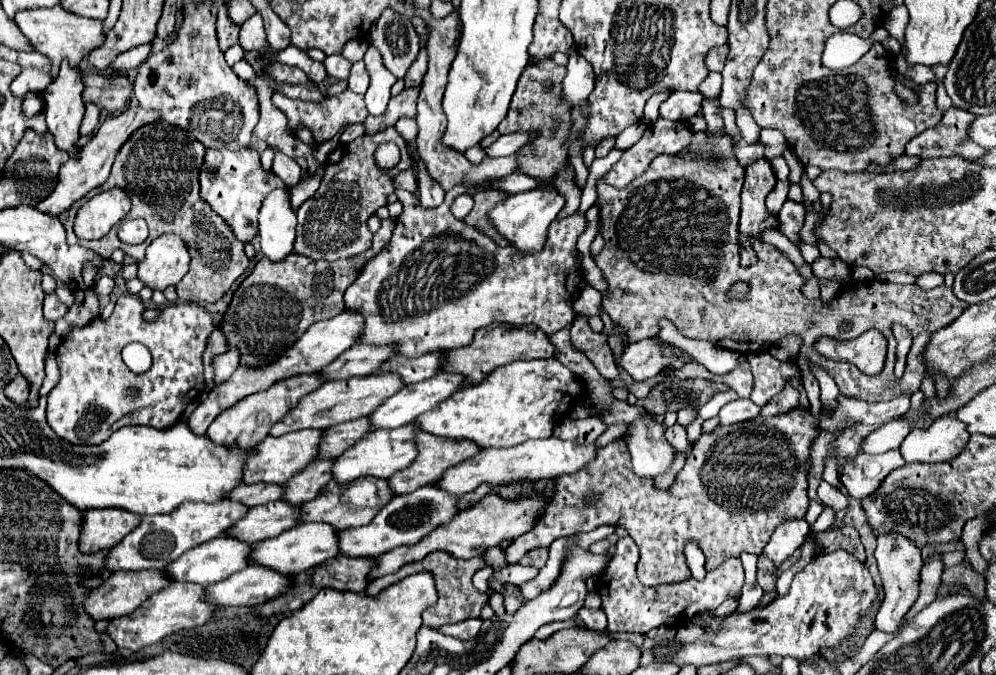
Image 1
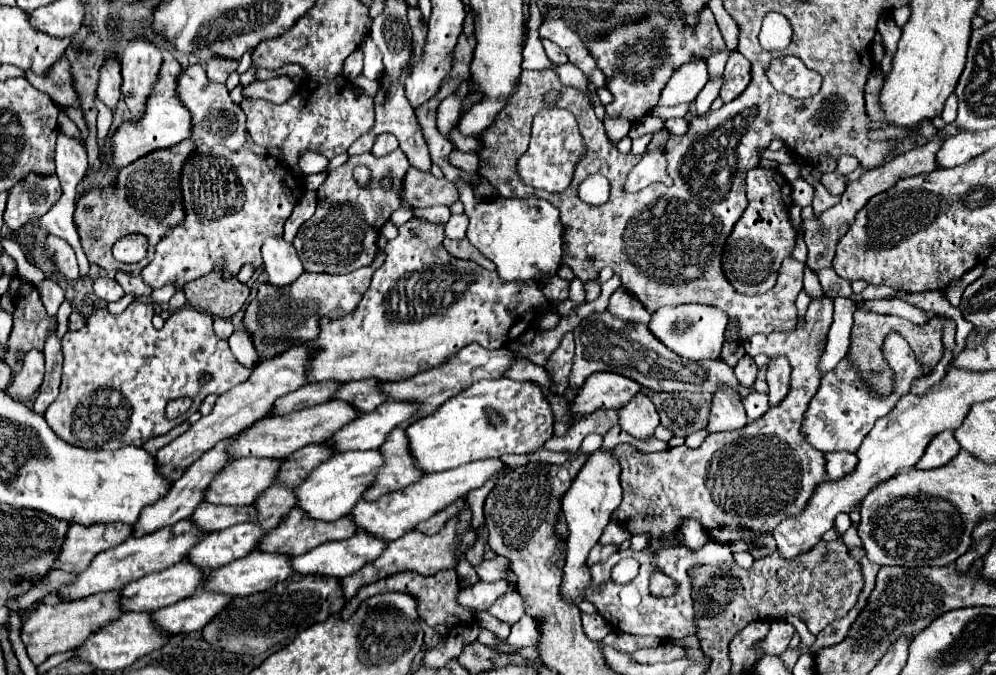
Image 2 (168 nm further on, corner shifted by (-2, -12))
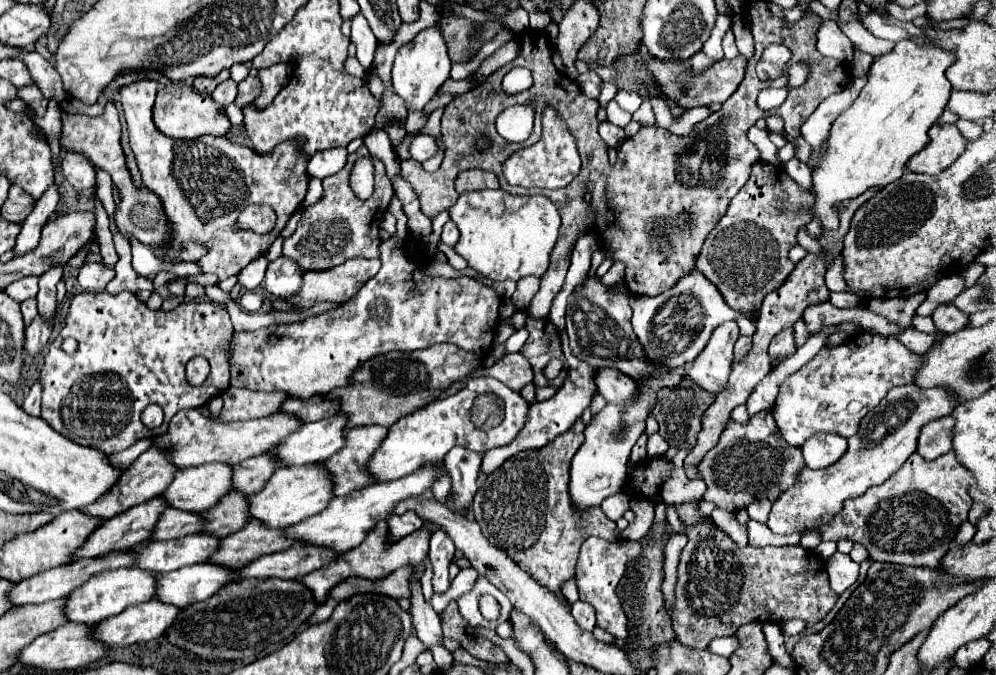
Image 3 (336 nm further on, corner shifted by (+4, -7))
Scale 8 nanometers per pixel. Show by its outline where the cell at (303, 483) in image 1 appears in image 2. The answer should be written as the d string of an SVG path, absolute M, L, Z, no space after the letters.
M274 484L254 504L256 508L260 508L260 516L256 522L264 524L264 528L268 530L274 530L282 522L282 518L288 516L288 512L298 504L298 498L294 488Z

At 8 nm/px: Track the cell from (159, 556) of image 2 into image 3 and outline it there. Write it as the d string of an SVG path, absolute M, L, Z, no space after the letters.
M134 547L132 551L120 553L120 555L106 555L102 559L82 559L76 561L72 565L60 565L48 571L42 571L38 575L32 575L28 579L18 581L10 591L8 591L8 599L12 605L28 605L28 603L46 603L46 601L54 601L54 599L62 599L62 595L66 595L66 591L72 591L74 587L78 587L78 583L84 583L86 579L90 579L90 575L104 571L104 569L118 569L118 567L130 567L134 563L134 551L138 551L138 547Z

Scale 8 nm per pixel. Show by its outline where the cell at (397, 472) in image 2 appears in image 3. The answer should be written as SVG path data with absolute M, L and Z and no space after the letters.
M368 425L346 433L344 447L324 461L324 467L332 473L334 497L348 495L354 489L372 483L370 475L366 475L366 459L380 447L386 431L388 429L382 425Z

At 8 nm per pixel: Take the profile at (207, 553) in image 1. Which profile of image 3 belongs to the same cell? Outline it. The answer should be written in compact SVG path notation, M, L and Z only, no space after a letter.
M120 567L112 571L100 571L92 575L86 583L76 587L68 597L64 605L64 615L70 623L98 623L110 615L118 615L118 611L124 611L126 607L134 603L144 603L152 599L154 595L154 575L146 571L136 571L136 567Z

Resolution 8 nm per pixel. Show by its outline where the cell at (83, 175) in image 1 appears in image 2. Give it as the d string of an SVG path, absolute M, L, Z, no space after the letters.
M162 48L162 68L158 72L158 80L150 90L150 96L146 100L144 106L144 114L140 116L140 120L126 120L122 122L122 126L112 134L110 140L110 166L116 168L124 168L130 162L138 160L140 156L158 150L158 148L170 148L178 142L182 142L184 138L190 138L190 116L188 110L180 104L180 100L176 100L176 92L174 92L174 82L176 76L180 74L180 62L174 58L174 54L170 54L166 48Z

